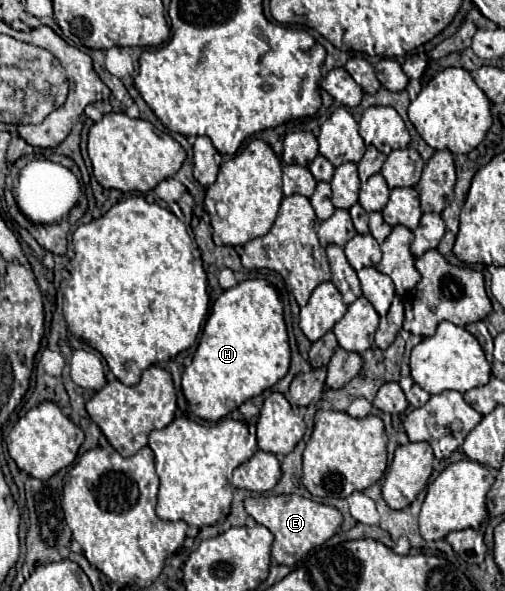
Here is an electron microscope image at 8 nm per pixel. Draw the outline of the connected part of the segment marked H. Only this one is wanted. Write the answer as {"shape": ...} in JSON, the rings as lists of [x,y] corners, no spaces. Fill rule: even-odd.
{"shape":[[[244,280],[224,290],[212,304],[194,360],[182,374],[182,390],[198,418],[218,422],[242,402],[282,380],[288,366],[290,346],[282,300],[266,280]]]}

